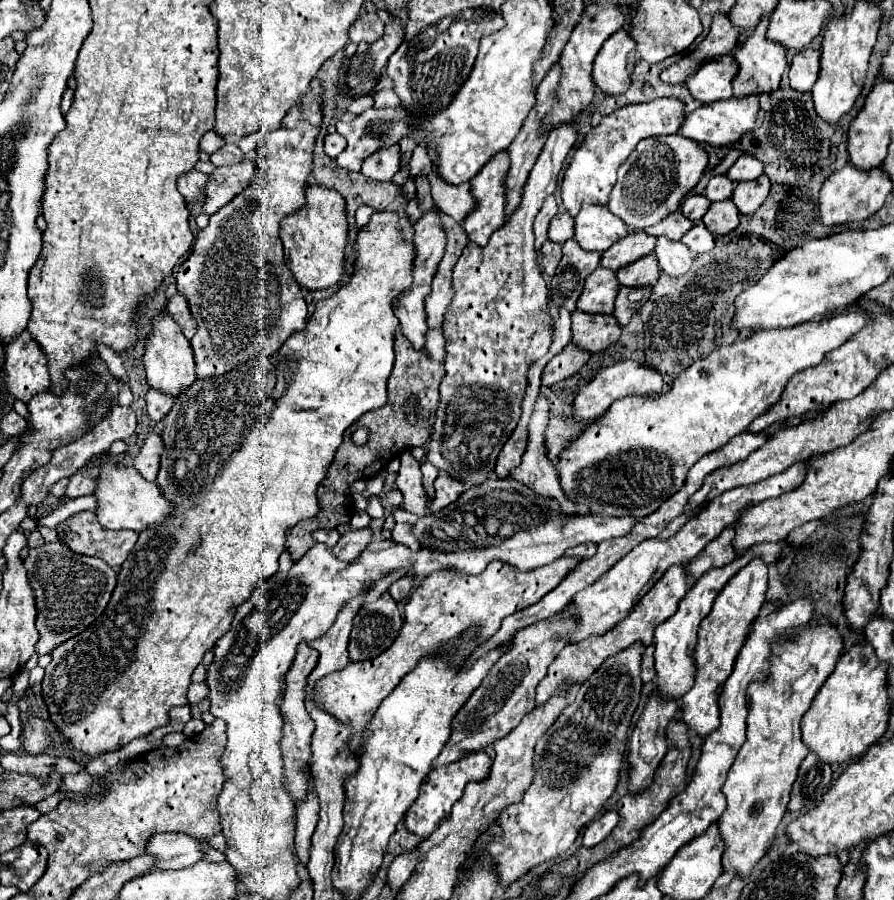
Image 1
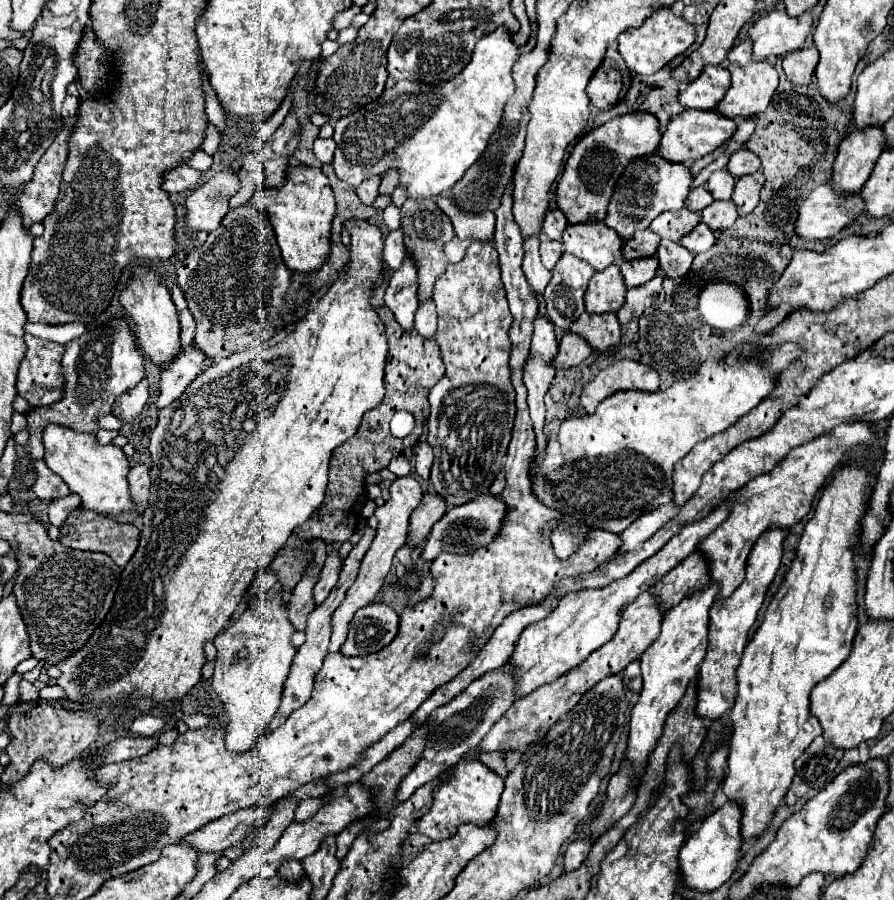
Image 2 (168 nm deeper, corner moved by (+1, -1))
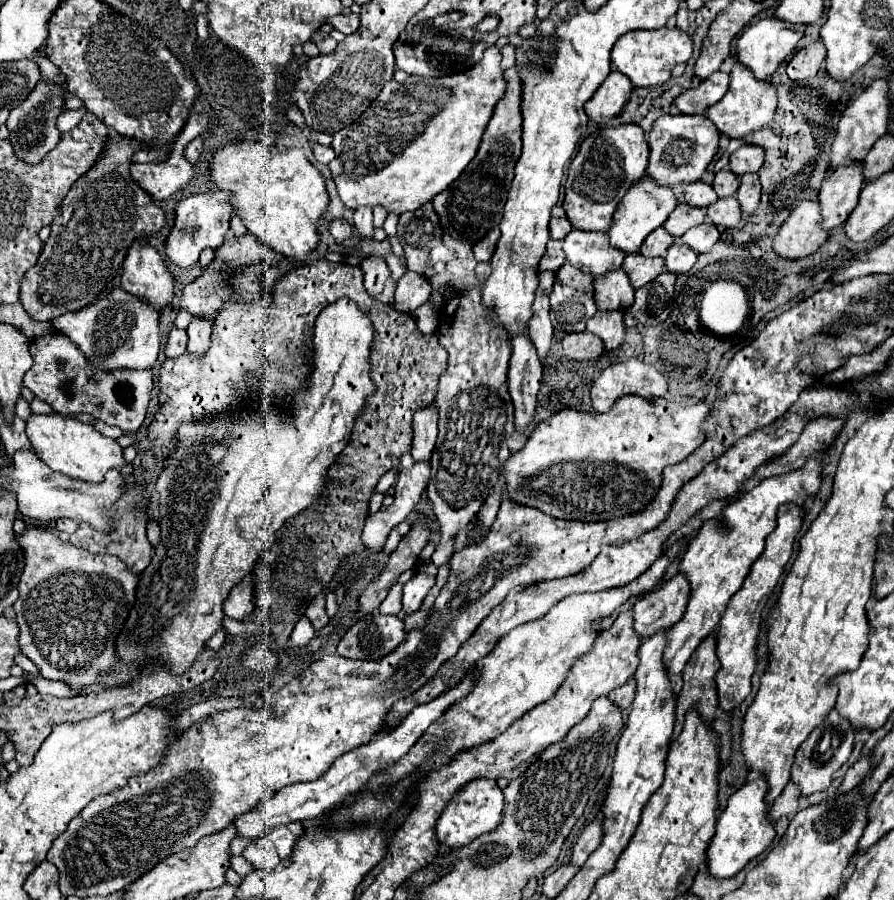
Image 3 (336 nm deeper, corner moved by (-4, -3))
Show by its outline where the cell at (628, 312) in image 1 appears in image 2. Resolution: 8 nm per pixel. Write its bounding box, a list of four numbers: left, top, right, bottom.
[616,278,664,325]

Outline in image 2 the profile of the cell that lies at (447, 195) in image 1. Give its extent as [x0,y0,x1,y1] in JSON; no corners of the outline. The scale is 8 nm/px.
[436,196,494,240]

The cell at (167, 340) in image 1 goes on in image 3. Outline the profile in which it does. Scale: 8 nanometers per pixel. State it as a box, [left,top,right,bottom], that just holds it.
[121,238,173,310]

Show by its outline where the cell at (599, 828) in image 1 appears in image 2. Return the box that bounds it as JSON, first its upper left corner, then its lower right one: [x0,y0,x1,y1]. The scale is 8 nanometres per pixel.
[564,836,594,870]

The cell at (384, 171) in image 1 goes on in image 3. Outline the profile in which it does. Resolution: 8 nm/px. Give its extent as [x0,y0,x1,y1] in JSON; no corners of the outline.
[353,206,373,238]

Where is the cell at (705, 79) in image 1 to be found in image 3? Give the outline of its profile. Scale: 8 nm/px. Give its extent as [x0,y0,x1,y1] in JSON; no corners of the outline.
[675,72,729,114]

